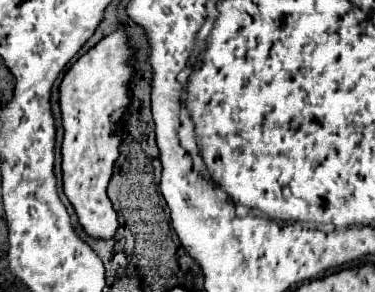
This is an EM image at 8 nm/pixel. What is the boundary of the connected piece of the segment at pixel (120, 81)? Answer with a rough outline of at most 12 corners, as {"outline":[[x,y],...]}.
{"outline":[[127,34],[85,52],[59,84],[63,192],[95,240],[129,104]]}

